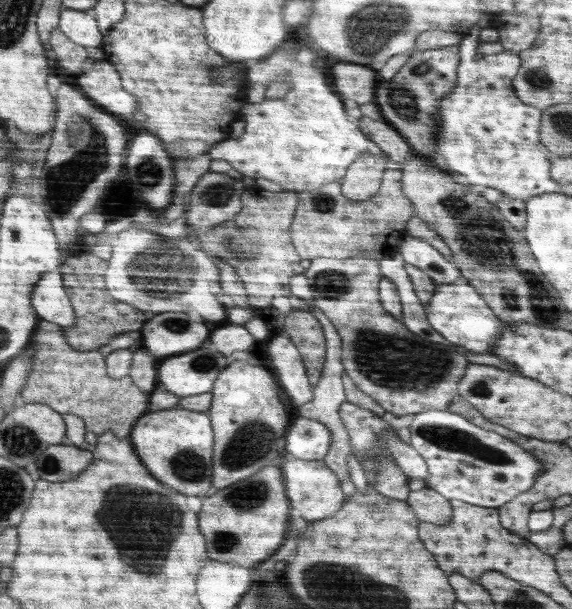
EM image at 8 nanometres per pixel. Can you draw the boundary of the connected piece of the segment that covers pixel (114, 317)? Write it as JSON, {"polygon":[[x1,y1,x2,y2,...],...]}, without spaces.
{"polygon":[[82,254,82,256,74,256,72,260,68,260,64,264,64,268,60,268,62,276,64,276,65,291,68,294,71,305,73,306,76,323,74,327,64,328,64,336,68,341,68,346,78,350,78,352,90,352,90,350,99,350,106,346,110,340,114,340,114,336,120,336,124,332,134,332,141,330,147,323,148,316,140,309,118,302,114,300,104,286,104,276,98,274,98,270,106,268,106,260,96,258,94,254]]}

